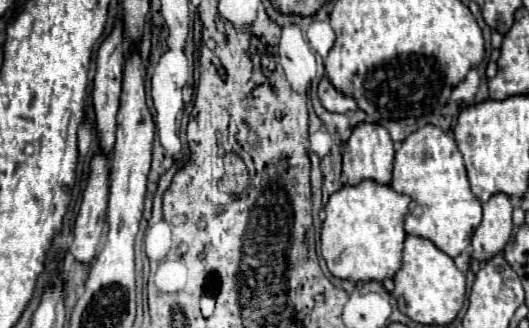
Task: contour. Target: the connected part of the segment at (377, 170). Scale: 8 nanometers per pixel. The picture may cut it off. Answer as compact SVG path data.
M358 123L344 143L344 175L350 185L364 179L390 183L394 147L388 131L378 123Z

